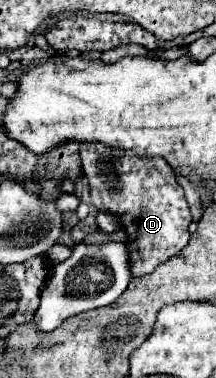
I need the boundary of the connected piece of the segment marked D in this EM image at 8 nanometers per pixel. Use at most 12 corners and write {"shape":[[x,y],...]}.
{"shape":[[81,143],[91,205],[127,233],[131,277],[189,241],[161,159]]}

